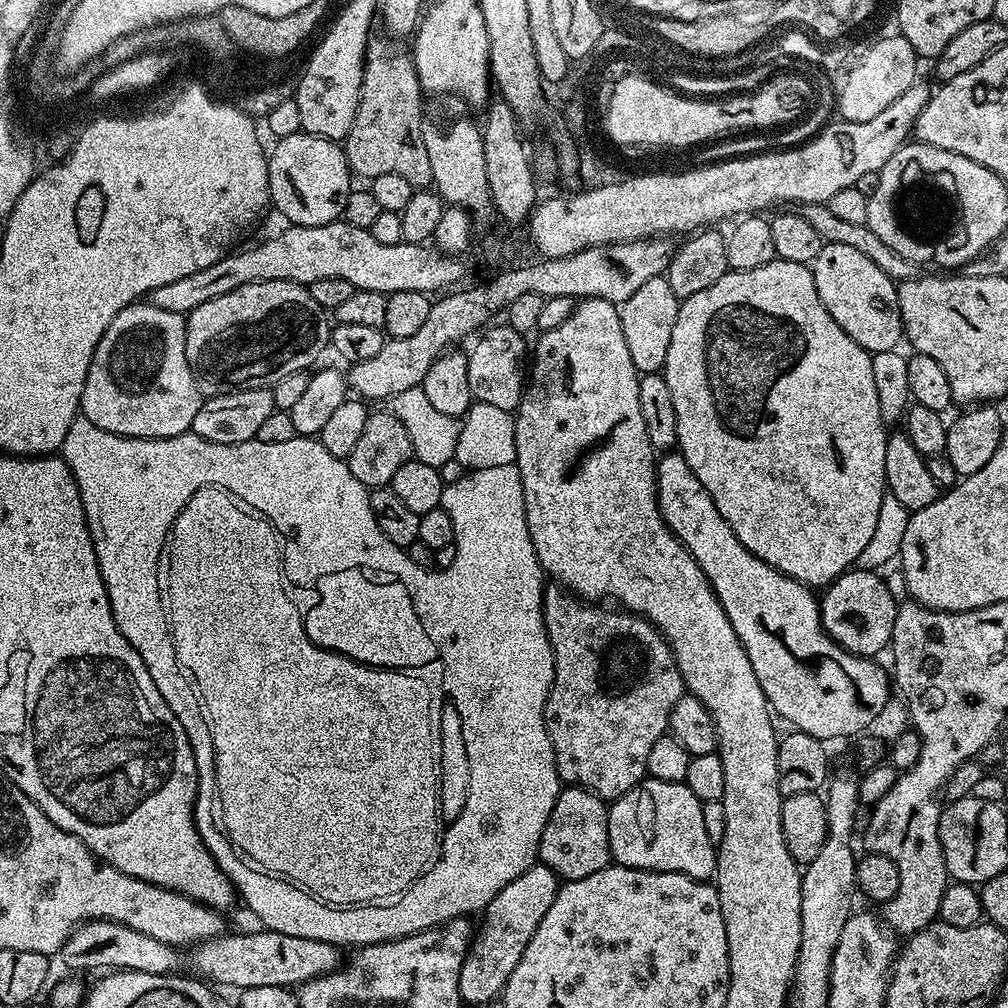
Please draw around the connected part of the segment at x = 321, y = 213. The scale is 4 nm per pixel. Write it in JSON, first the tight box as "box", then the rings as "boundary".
{"box":[267,130,354,228],"boundary":[[[301,130],[298,134],[279,137],[275,141],[276,149],[267,153],[268,157],[268,194],[271,207],[277,208],[288,219],[292,226],[305,228],[306,226],[322,226],[332,224],[341,219],[348,195],[354,191],[352,184],[353,169],[348,166],[348,159],[343,147],[337,141],[327,140],[321,136],[311,136]]]}

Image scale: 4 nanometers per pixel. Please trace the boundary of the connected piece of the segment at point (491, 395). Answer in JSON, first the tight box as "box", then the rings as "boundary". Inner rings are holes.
{"box":[467,322,530,413],"boundary":[[[500,322],[497,328],[488,326],[475,341],[472,352],[467,353],[470,390],[473,401],[486,406],[498,406],[498,410],[515,413],[520,407],[520,399],[526,387],[526,365],[530,360],[530,344],[525,337]],[[484,336],[484,337],[483,337]],[[481,339],[481,340],[480,340]],[[480,340],[480,341],[479,341]]]}

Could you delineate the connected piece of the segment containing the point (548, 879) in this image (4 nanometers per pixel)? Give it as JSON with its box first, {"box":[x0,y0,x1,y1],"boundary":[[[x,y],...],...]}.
{"box":[459,862,559,1006],"boundary":[[[537,862],[530,870],[520,872],[518,878],[507,883],[489,902],[482,914],[482,928],[475,933],[459,971],[459,994],[463,1003],[484,1006],[503,993],[530,938],[557,897],[559,885],[559,877],[549,867]]]}

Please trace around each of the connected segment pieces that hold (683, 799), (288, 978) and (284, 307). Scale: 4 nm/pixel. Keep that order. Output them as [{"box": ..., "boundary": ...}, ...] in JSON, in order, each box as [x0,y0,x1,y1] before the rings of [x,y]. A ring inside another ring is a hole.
[{"box":[608,778,717,881],"boundary":[[[645,778],[640,781],[636,787],[631,788],[626,794],[622,794],[618,799],[611,801],[608,810],[608,833],[610,834],[610,850],[612,851],[612,859],[615,863],[626,866],[627,868],[641,868],[647,872],[677,872],[678,874],[686,874],[695,880],[711,881],[716,874],[716,849],[717,845],[710,842],[710,838],[706,835],[706,825],[702,823],[702,802],[694,794],[694,790],[690,790],[687,784],[679,784],[678,782],[662,782],[661,780],[653,780]]]},{"box":[195,931,341,990],"boundary":[[[259,931],[240,932],[237,936],[225,934],[201,942],[195,949],[196,968],[201,972],[197,973],[213,985],[233,984],[236,990],[250,986],[282,986],[295,989],[341,967],[341,949],[337,945],[318,942],[314,938],[294,938],[294,934]]]},{"box":[186,280,330,397],"boundary":[[[263,280],[238,286],[238,290],[230,290],[230,294],[218,294],[218,298],[202,302],[202,306],[186,316],[186,358],[201,393],[210,397],[243,388],[271,389],[280,379],[286,378],[286,374],[311,369],[311,364],[330,344],[330,323],[324,316],[327,316],[325,309],[310,298],[307,287],[289,280]]]}]

